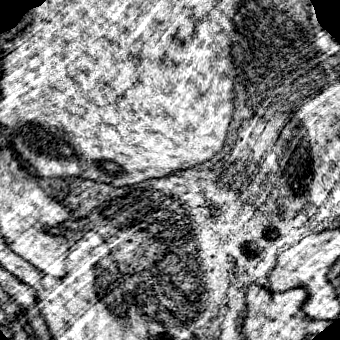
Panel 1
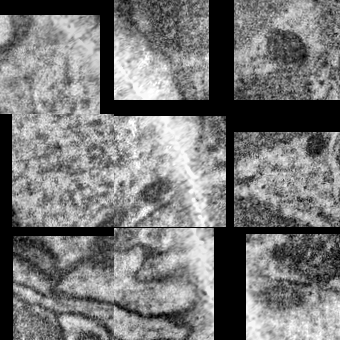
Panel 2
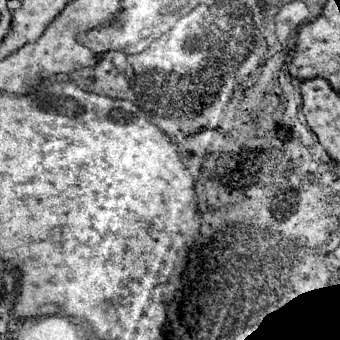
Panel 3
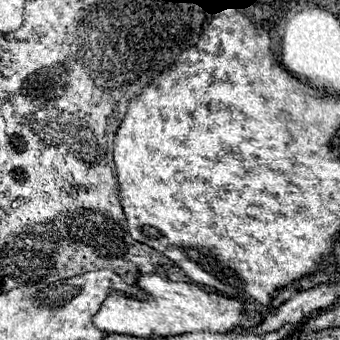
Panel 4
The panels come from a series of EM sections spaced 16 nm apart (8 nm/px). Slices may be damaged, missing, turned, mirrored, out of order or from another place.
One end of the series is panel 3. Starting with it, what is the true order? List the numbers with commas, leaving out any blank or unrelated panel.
3, 2, 4, 1

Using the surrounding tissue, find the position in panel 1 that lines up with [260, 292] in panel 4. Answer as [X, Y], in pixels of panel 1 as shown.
[7, 115]

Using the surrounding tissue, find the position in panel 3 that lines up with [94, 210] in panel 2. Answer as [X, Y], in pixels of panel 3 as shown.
[45, 128]

